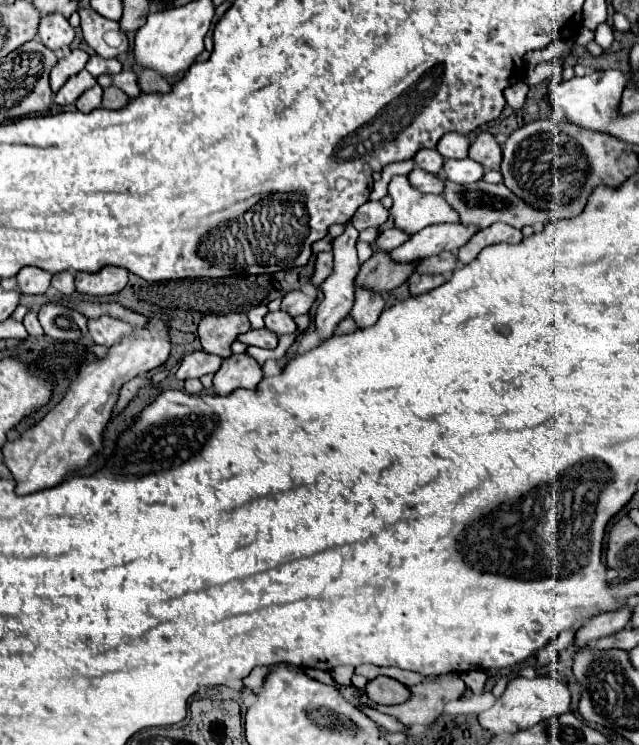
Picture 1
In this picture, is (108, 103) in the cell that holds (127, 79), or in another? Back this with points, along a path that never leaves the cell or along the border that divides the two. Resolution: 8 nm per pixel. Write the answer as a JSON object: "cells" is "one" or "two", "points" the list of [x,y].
{"cells":"two","points":[[104,88],[107,88],[108,86],[118,87],[119,89],[121,89],[122,92],[125,92],[130,97],[130,100]]}

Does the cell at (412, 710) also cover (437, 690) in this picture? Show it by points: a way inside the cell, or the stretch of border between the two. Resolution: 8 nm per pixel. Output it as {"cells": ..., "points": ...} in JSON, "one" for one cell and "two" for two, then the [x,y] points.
{"cells":"one","points":[[426,703]]}

